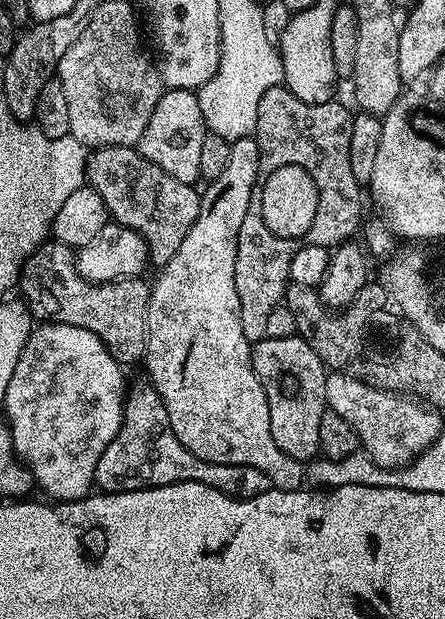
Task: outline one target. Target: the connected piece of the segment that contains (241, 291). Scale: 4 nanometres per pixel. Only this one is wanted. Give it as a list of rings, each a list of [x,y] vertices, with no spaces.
[[[245,222],[242,223],[240,236],[237,240],[236,276],[234,279],[236,280],[236,294],[240,297],[241,327],[244,338],[252,344],[266,337],[268,315],[273,308],[281,305],[289,281],[289,261],[285,257],[272,258],[270,253],[264,252],[264,248],[269,247],[269,244],[270,239],[266,230],[262,230],[262,226],[246,226]]]

